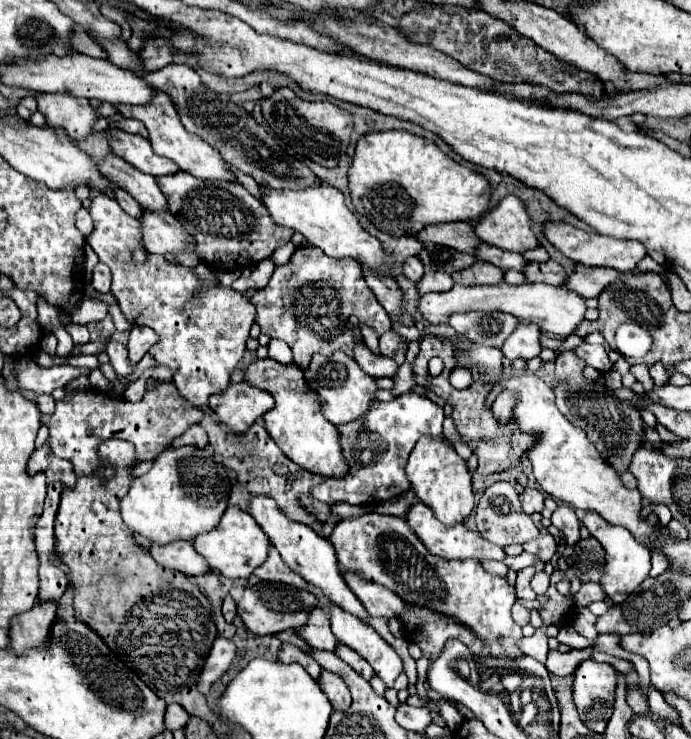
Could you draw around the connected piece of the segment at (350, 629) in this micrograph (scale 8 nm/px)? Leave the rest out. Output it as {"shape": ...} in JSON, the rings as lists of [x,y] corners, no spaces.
{"shape":[[[331,605],[331,631],[333,635],[357,651],[367,663],[375,669],[375,673],[385,681],[387,687],[393,687],[393,681],[403,671],[403,661],[395,653],[395,649],[367,623],[359,617],[343,611],[337,605]]]}

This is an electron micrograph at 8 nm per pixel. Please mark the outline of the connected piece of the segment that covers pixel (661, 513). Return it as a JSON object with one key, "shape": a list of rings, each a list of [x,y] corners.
{"shape":[[[648,505],[644,506],[643,509],[641,510],[641,516],[642,517],[647,517],[649,512],[654,512],[659,519],[659,523],[662,527],[665,527],[668,525],[668,523],[672,519],[672,514],[669,508],[665,505]]]}

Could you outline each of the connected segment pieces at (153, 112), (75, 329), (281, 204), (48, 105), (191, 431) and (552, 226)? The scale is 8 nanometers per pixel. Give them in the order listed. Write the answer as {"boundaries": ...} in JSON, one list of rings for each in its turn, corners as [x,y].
{"boundaries":[[[[153,91],[153,99],[145,105],[113,105],[117,109],[117,113],[121,113],[123,117],[131,117],[131,119],[139,119],[143,121],[143,125],[149,131],[149,143],[153,147],[153,151],[161,157],[171,159],[173,163],[179,165],[181,171],[191,173],[193,177],[201,177],[201,179],[227,179],[227,181],[235,181],[233,173],[229,171],[229,163],[225,163],[219,155],[217,149],[209,147],[203,139],[195,137],[193,133],[185,131],[185,127],[181,127],[179,115],[169,99],[169,95],[165,95],[163,91]]],[[[69,323],[65,329],[67,329],[67,333],[71,335],[71,339],[73,339],[75,345],[83,345],[83,343],[88,343],[90,341],[90,333],[85,325]]],[[[261,185],[261,193],[263,193],[263,203],[271,215],[271,219],[281,225],[281,227],[289,227],[297,233],[301,233],[311,245],[319,247],[325,251],[325,255],[333,257],[333,259],[343,259],[343,257],[353,257],[353,259],[361,259],[369,269],[381,271],[381,273],[393,273],[393,265],[389,255],[383,251],[381,243],[371,237],[357,221],[357,217],[345,207],[343,203],[343,195],[339,189],[331,187],[331,185],[315,185],[315,187],[307,187],[303,191],[275,191],[267,185]]],[[[37,93],[39,111],[45,115],[47,125],[63,129],[71,139],[85,139],[91,135],[91,125],[97,121],[95,109],[85,97],[65,93]]],[[[193,425],[193,427],[189,427],[181,437],[177,437],[171,445],[173,445],[173,447],[183,447],[183,445],[205,447],[205,445],[207,445],[207,433],[205,433],[199,425]]],[[[545,223],[543,235],[565,257],[573,259],[575,263],[589,265],[589,267],[611,267],[611,269],[617,269],[621,273],[627,273],[627,271],[633,271],[637,267],[637,263],[647,255],[645,247],[639,241],[627,241],[627,239],[605,237],[599,233],[587,233],[583,229],[567,225],[567,223]]]]}

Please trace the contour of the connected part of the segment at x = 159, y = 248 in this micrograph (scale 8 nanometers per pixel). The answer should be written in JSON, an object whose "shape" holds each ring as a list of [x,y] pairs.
{"shape":[[[143,209],[141,217],[143,227],[143,245],[151,253],[173,253],[177,261],[185,267],[195,267],[201,263],[195,253],[195,243],[189,239],[189,233],[177,223],[169,211],[147,211]]]}

